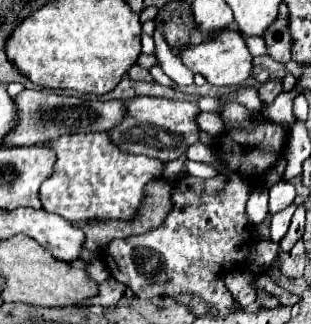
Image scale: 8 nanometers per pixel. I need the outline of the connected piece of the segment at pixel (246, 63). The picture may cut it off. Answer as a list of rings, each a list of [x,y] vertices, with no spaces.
[[[230,28],[214,32],[198,46],[184,48],[180,52],[180,60],[184,66],[188,66],[196,74],[202,74],[214,86],[240,86],[252,74],[252,54],[248,52],[248,46],[244,38],[238,34],[238,30]]]

